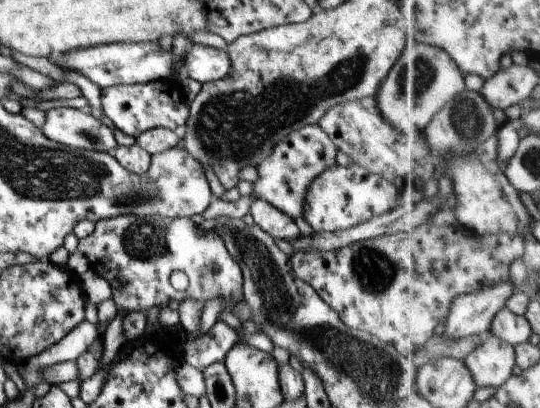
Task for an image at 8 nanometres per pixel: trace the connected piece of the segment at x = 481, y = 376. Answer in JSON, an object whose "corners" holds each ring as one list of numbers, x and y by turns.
{"corners":[[493,333,464,360,474,373,478,387,498,389,514,376,514,369,518,364,517,347]]}

